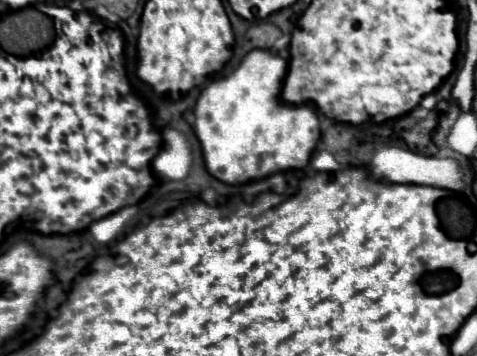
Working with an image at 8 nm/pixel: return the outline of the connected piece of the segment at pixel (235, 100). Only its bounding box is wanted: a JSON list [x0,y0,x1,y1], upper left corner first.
[194,50,320,184]

